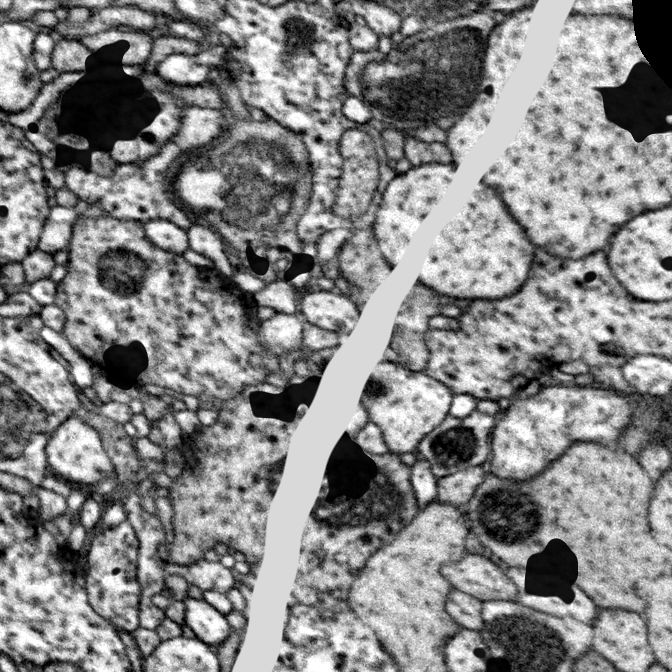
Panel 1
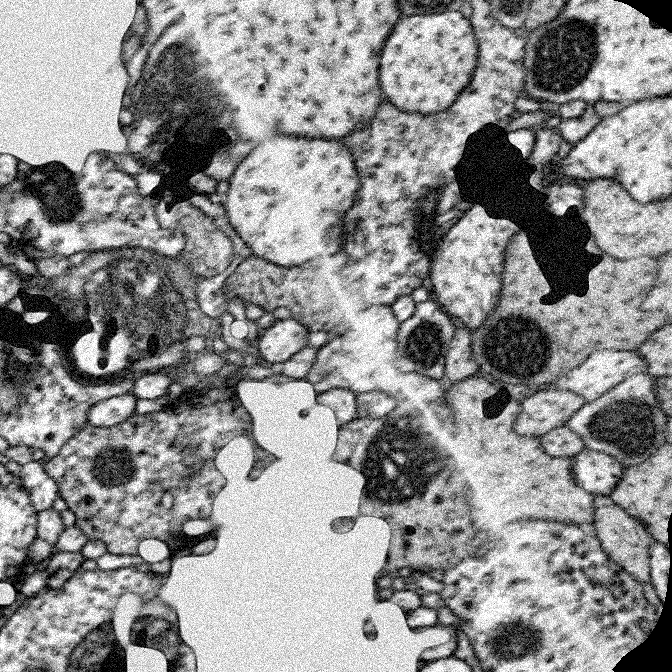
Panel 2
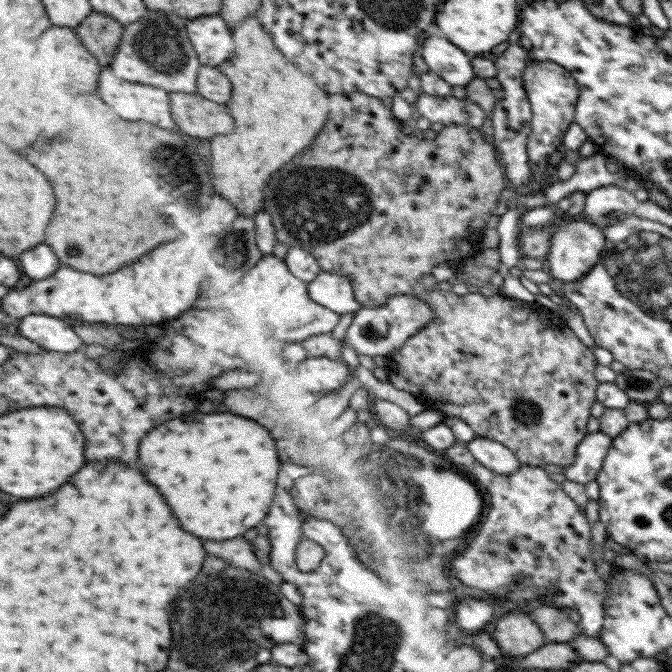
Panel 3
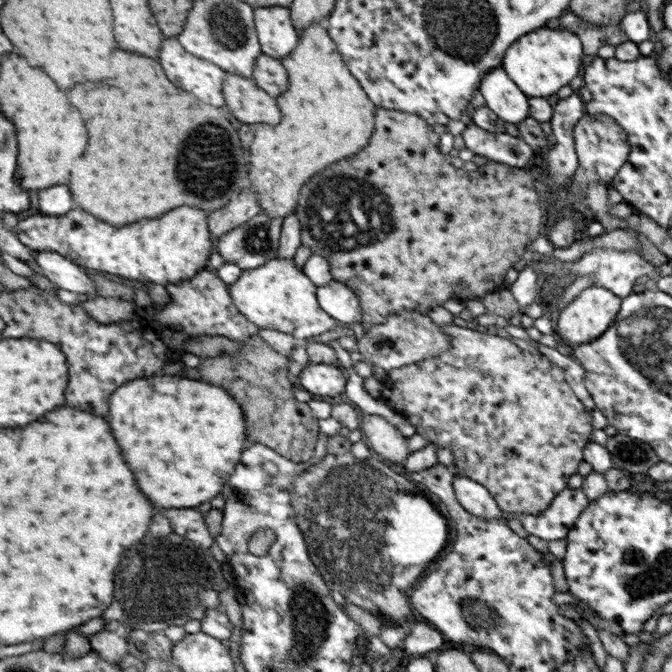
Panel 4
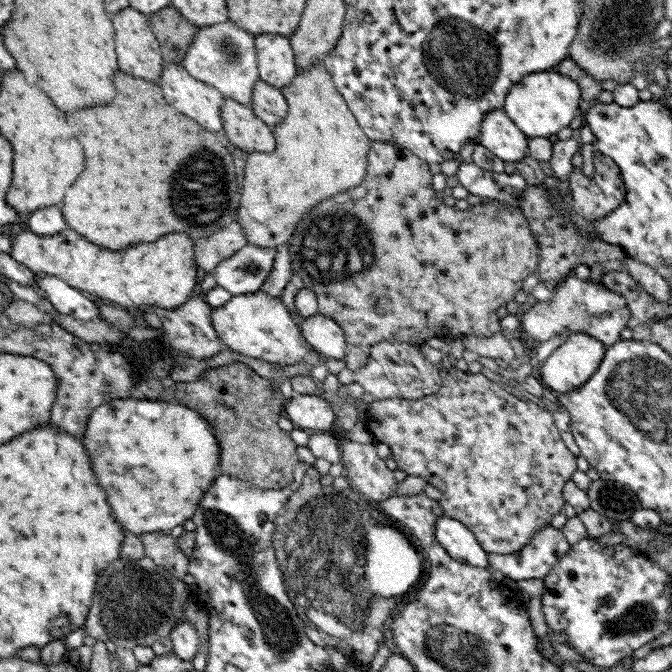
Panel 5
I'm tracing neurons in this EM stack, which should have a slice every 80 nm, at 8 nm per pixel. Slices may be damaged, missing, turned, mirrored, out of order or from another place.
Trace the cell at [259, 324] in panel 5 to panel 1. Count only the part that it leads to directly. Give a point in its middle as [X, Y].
[407, 405]

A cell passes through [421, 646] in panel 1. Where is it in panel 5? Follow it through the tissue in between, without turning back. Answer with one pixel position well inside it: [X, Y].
[323, 151]

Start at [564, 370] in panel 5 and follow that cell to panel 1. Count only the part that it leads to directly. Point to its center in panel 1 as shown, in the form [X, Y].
[75, 449]

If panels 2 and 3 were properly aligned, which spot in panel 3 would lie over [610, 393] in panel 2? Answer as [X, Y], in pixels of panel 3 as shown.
[144, 79]

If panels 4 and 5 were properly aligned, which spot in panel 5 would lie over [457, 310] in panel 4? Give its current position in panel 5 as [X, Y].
[444, 346]

